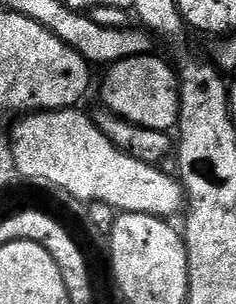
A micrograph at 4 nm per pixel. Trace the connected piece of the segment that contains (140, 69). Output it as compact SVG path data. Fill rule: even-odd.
M147 53L109 64L107 71L110 72L102 79L101 106L122 119L144 125L144 129L170 131L178 122L178 77L173 66L170 68L164 60L153 59L152 56L153 54Z

